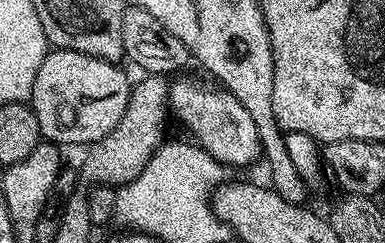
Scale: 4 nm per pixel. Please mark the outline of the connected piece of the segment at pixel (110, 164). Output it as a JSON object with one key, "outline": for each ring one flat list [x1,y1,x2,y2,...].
{"outline":[[143,76,140,82,136,81,132,85,125,116,117,120,117,128,86,147,83,174,81,170,82,181,84,178,95,186,118,188,126,182,132,182,143,171,151,153,165,141,163,129,167,126,167,118,169,119,168,89,168,79,163,76]]}

